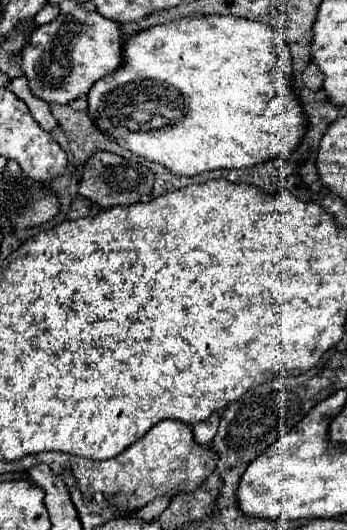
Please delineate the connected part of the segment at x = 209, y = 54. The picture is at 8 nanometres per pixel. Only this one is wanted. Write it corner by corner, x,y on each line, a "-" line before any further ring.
189,16
181,18
163,26
153,26
149,30
143,30
135,36
131,36
123,44
123,68
115,70
113,74
101,78
95,82
91,88
87,102
89,102
89,116
93,118
95,126
107,134
111,140
115,140
119,146
131,150
133,154
147,158
151,162
157,162
169,172
177,176
195,176
201,172
209,170
219,170
219,168
249,168
261,162
267,162
269,158
283,158
289,156
293,150
297,150
301,138
307,132
307,116
301,108
301,100
291,88
292,57
287,42
277,42
275,30
263,22
251,22
245,18
235,18
235,16

